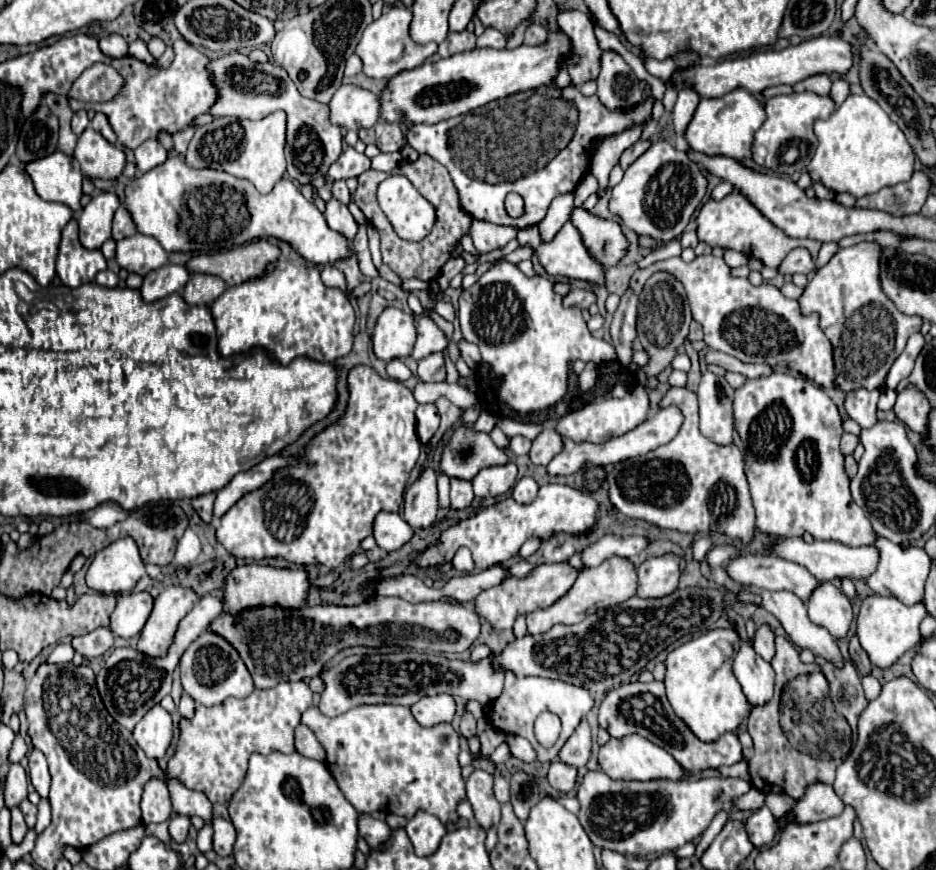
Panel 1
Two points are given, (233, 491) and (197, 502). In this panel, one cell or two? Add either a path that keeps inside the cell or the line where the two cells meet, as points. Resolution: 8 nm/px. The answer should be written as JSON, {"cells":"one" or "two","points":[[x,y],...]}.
{"cells":"two","points":[[212,523],[211,520],[213,519],[213,506],[217,497],[217,492]]}

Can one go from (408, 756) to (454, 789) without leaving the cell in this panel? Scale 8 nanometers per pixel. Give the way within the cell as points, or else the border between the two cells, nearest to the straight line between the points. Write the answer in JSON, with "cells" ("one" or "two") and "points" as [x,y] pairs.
{"cells":"one","points":[[436,764]]}

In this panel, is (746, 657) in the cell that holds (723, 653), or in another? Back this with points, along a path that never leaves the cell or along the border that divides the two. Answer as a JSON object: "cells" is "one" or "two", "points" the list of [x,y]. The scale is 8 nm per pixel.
{"cells":"two","points":[[741,641],[739,646],[736,647],[732,667],[734,675],[740,682],[744,695],[746,695],[746,699],[753,706]]}

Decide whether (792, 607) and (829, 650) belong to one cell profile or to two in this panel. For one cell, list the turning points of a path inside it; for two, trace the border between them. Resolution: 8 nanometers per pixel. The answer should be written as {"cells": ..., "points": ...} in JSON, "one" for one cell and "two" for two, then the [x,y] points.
{"cells":"one","points":[[800,611],[816,638]]}

